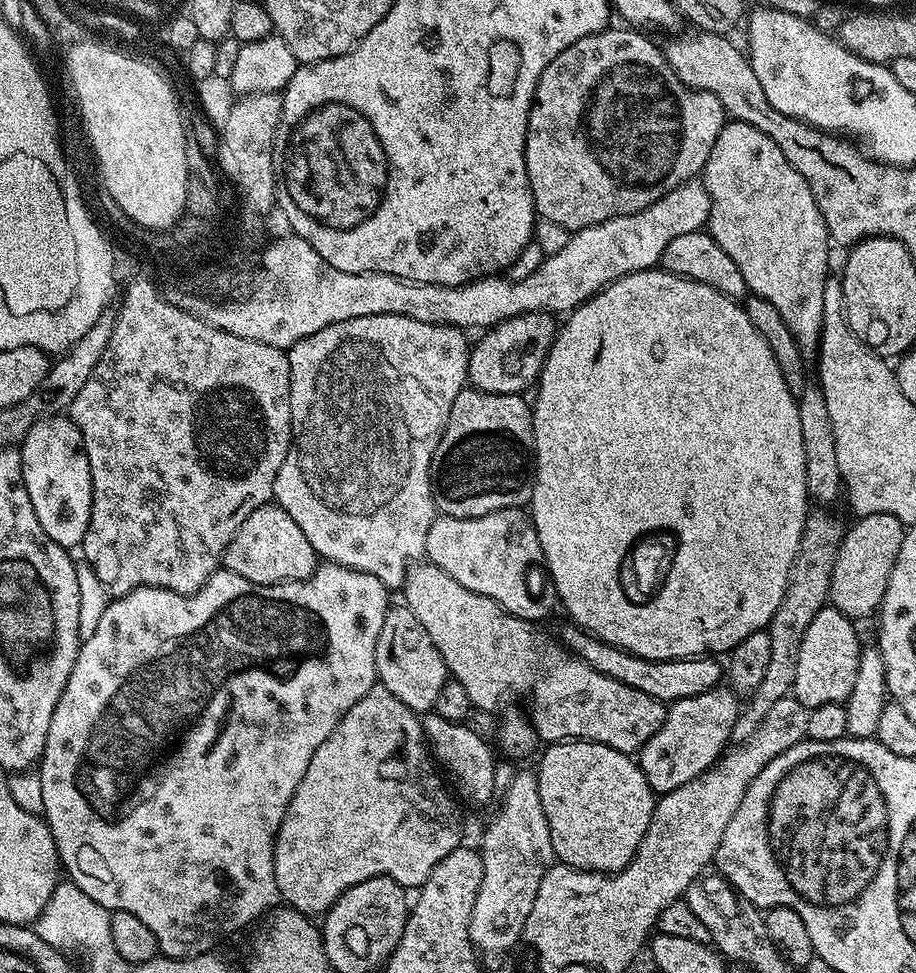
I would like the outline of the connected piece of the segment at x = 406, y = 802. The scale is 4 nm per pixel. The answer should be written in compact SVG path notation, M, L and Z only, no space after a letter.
M379 686L371 688L362 698L358 698L358 702L354 702L354 706L350 706L350 710L346 710L346 714L342 718L342 722L338 722L334 734L330 734L330 738L326 738L326 742L322 742L322 746L318 746L314 758L310 758L310 766L306 769L306 778L302 778L302 782L298 782L298 790L294 794L294 798L290 798L290 806L282 818L282 826L278 830L274 846L274 878L280 891L280 900L287 907L297 908L303 916L320 918L327 913L338 897L346 890L350 890L350 886L358 886L358 882L366 882L366 878L389 876L406 890L419 889L420 885L425 884L430 878L434 866L438 866L438 862L442 862L442 858L446 858L446 854L450 854L462 844L460 835L464 832L464 824L460 821L460 808L456 805L457 797L455 795L452 797L444 789L439 775L441 776L441 773L430 755L430 748L424 735L424 726L417 713L411 712L405 704L398 702L398 698L394 698L394 694L390 694L390 690Z

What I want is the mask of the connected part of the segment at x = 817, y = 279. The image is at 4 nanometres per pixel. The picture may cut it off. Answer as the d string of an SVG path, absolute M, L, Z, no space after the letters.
M729 119L714 142L714 150L710 150L710 158L706 158L702 183L712 199L706 231L722 250L726 250L734 266L738 266L749 293L766 298L766 302L782 314L782 322L790 326L790 334L794 334L802 355L815 357L820 350L824 325L824 295L830 275L830 237L822 210L818 210L818 202L814 202L808 179L790 166L786 154L782 154L782 150L778 150L762 130L741 120Z

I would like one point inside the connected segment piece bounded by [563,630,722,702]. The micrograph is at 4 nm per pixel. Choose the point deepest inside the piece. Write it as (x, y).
(668, 680)

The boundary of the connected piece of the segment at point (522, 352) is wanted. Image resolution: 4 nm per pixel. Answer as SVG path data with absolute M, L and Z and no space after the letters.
M527 312L493 324L468 354L468 384L490 394L524 394L539 381L540 371L556 340L558 320L550 312Z

